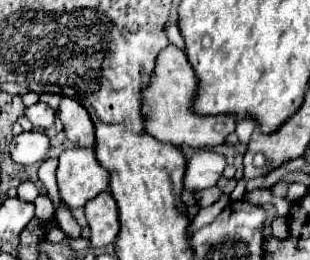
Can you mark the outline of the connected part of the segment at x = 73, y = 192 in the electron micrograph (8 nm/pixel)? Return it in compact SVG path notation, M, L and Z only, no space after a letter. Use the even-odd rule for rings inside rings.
M66 149L58 159L56 181L62 201L70 209L82 207L90 197L110 187L110 175L102 169L94 149Z

